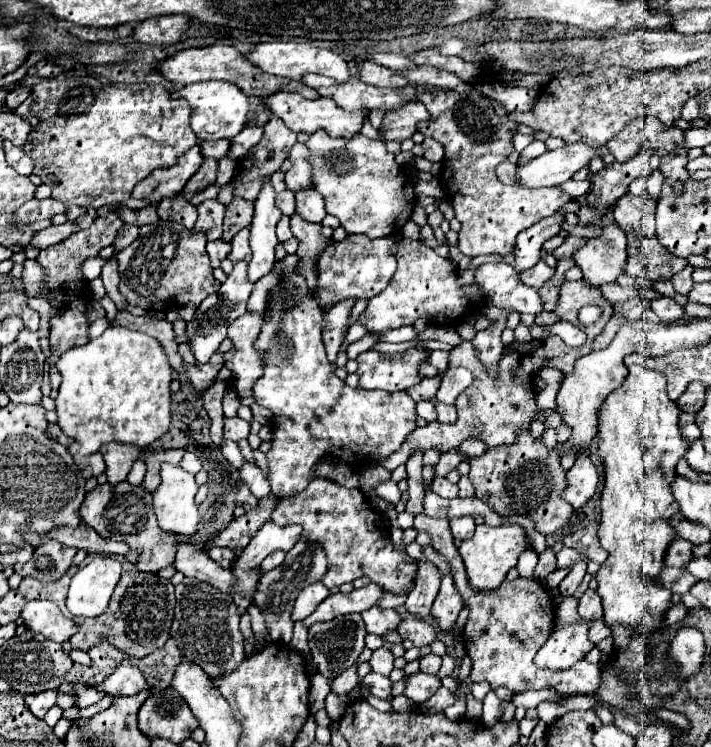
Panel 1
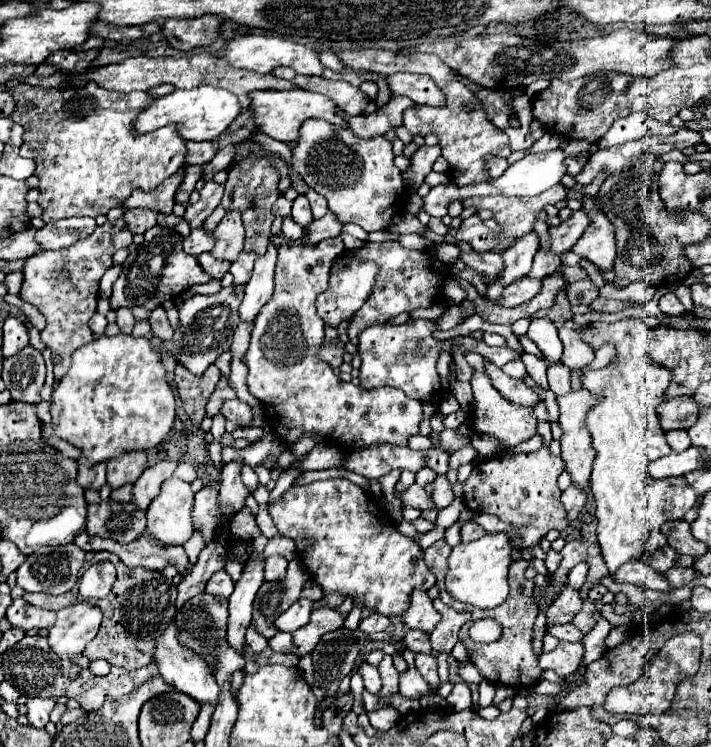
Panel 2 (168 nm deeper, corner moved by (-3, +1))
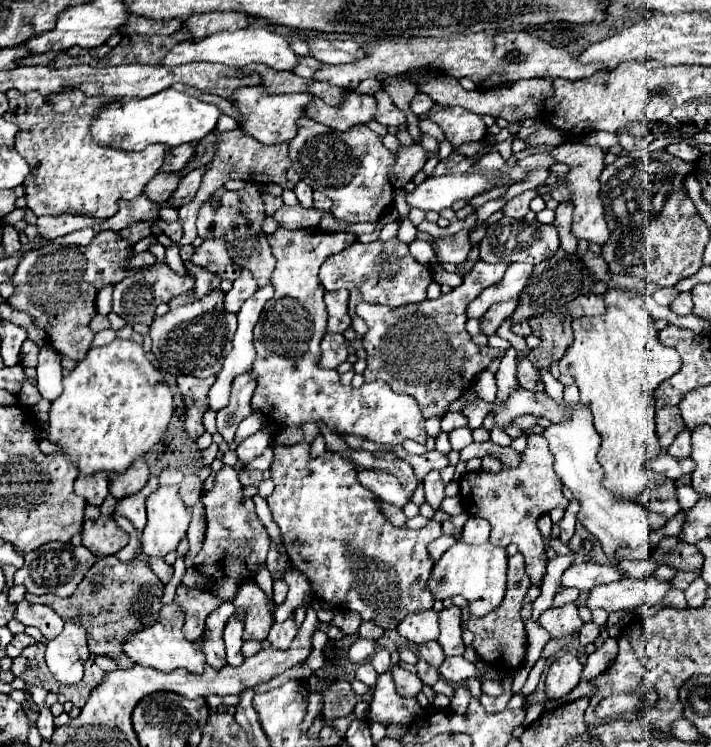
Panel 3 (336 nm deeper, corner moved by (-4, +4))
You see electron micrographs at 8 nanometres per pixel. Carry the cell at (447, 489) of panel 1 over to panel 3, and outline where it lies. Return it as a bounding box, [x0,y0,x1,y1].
[424,472,446,510]

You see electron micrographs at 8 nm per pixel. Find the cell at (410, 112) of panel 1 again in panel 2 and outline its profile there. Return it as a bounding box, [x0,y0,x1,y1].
[347,97,413,139]

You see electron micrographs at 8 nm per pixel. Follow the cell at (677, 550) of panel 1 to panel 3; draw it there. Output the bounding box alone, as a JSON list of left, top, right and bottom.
[618,556,658,578]

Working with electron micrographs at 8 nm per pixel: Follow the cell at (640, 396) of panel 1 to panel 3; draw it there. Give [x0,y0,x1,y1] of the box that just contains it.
[560,290,680,531]

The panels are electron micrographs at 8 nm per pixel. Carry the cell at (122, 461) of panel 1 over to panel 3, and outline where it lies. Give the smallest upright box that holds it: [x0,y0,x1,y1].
[108,458,150,498]

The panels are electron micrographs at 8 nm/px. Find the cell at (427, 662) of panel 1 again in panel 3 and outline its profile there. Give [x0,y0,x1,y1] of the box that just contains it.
[416,658,440,686]

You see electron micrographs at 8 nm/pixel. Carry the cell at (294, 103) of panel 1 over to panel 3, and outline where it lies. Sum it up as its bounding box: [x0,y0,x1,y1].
[236,86,314,144]

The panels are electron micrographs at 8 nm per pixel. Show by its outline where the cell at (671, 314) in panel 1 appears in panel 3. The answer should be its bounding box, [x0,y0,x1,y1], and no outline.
[654,288,678,306]

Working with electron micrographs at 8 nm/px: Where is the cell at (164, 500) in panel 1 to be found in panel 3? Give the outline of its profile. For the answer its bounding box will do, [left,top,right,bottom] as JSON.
[142,486,190,558]

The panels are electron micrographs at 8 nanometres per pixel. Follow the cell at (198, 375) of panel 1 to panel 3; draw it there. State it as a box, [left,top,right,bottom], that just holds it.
[178,376,214,440]

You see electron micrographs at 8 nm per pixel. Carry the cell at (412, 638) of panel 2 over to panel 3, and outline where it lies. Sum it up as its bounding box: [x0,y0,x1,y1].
[418,642,444,668]

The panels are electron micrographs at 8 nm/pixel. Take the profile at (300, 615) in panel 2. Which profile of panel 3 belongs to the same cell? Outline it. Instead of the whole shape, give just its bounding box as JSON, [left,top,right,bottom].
[268,616,298,648]

